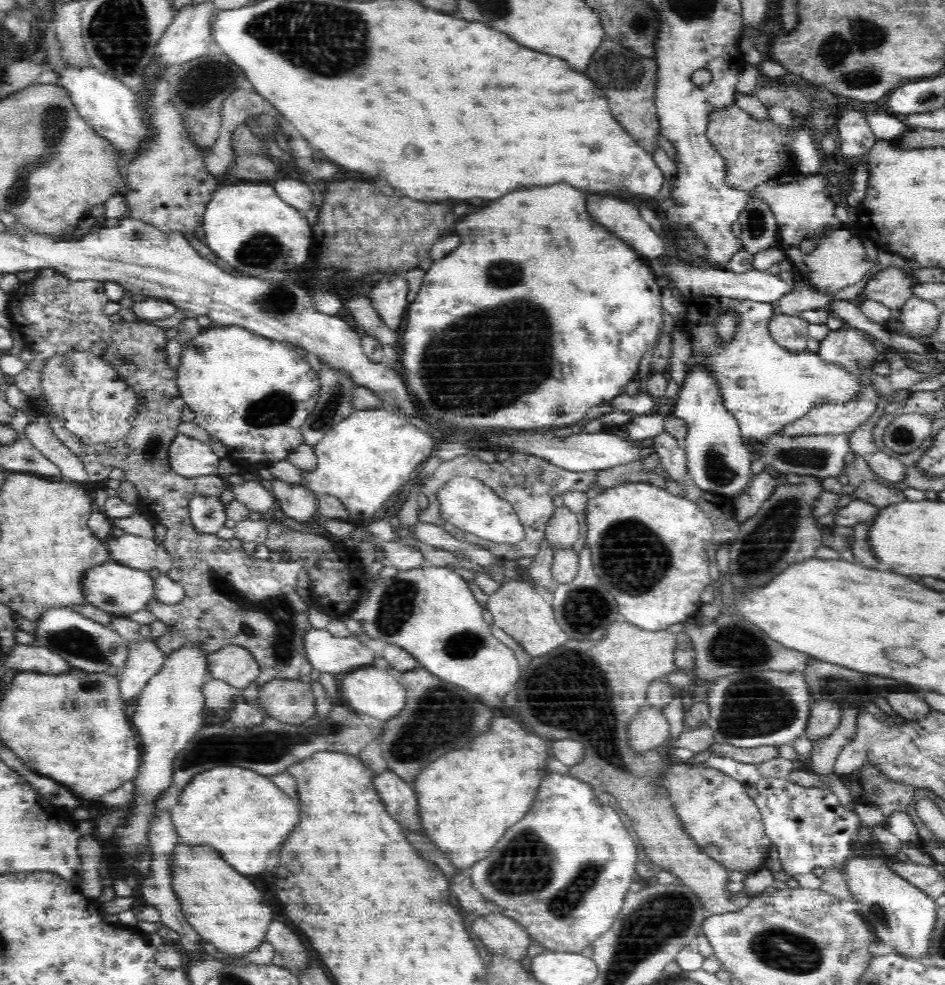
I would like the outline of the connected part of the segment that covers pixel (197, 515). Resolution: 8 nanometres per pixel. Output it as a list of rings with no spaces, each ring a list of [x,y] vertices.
[[[194,497],[189,504],[189,515],[196,535],[216,535],[228,517],[225,507],[220,497]]]

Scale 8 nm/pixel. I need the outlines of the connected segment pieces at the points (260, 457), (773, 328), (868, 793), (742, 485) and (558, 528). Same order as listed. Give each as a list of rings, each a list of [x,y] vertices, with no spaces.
[[[212,324],[208,328],[202,328],[197,336],[188,338],[188,342],[183,345],[179,360],[180,365],[176,366],[174,373],[176,374],[177,388],[180,397],[184,399],[185,406],[190,407],[190,410],[194,413],[195,421],[204,430],[207,430],[212,436],[216,436],[224,446],[228,447],[228,458],[237,463],[243,470],[263,472],[272,463],[288,460],[304,443],[301,427],[319,401],[320,380],[319,374],[308,365],[307,360],[300,356],[294,348],[290,348],[290,345],[258,335],[246,327]]]
[[[779,314],[772,318],[769,326],[774,341],[787,352],[806,351],[809,323],[798,316]]]
[[[870,758],[860,768],[842,776],[843,784],[850,789],[854,804],[878,805],[886,817],[894,810],[905,810],[912,803],[916,786],[903,780],[890,778],[877,762]]]
[[[704,371],[688,376],[671,412],[684,418],[688,425],[684,436],[686,471],[692,474],[693,483],[713,497],[733,499],[744,492],[750,483],[753,460],[740,441],[741,430],[738,423],[726,411],[713,379]]]
[[[566,505],[555,507],[554,514],[545,527],[545,534],[554,542],[554,549],[570,548],[580,538],[578,516]]]

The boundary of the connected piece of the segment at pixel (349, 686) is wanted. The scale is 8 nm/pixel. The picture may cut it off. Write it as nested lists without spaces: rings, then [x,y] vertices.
[[[372,665],[346,672],[341,692],[351,708],[378,720],[390,720],[406,702],[406,689],[399,679]]]

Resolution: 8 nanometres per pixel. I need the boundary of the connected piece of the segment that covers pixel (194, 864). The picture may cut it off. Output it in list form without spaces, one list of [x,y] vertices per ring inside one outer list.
[[[179,839],[176,846],[170,850],[169,872],[170,883],[180,901],[186,920],[204,936],[204,941],[214,944],[225,953],[242,956],[265,942],[267,924],[273,917],[270,906],[262,900],[264,894],[248,876],[232,868],[232,865],[222,858],[222,854],[216,852],[216,848],[208,844],[186,844]]]

